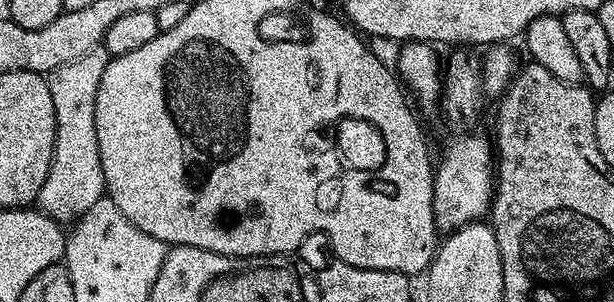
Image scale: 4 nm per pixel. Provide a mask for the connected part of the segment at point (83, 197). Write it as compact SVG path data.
M102 44L87 52L87 56L63 64L47 78L51 104L55 104L57 135L51 168L47 180L43 180L35 206L51 220L62 224L76 222L95 200L106 197L103 164L99 160L99 136L95 136L95 96L110 57L109 49Z

